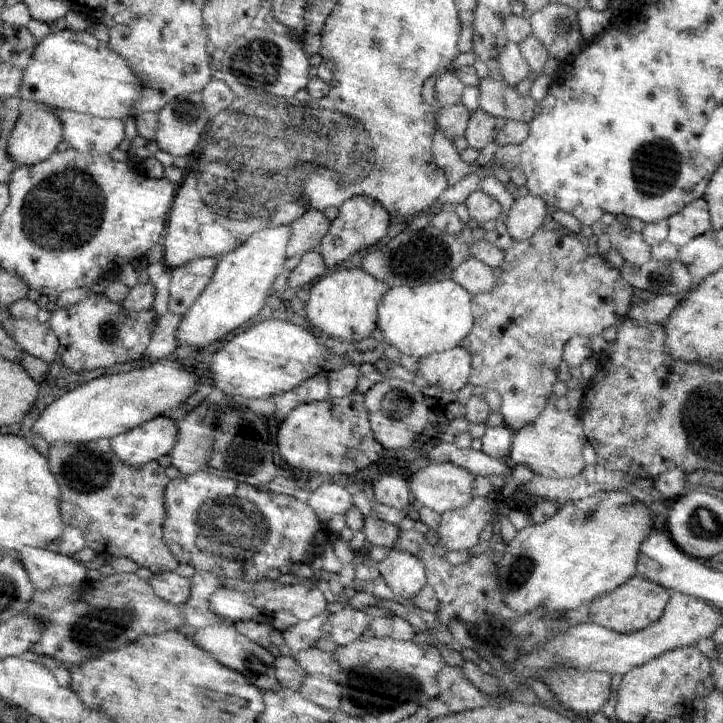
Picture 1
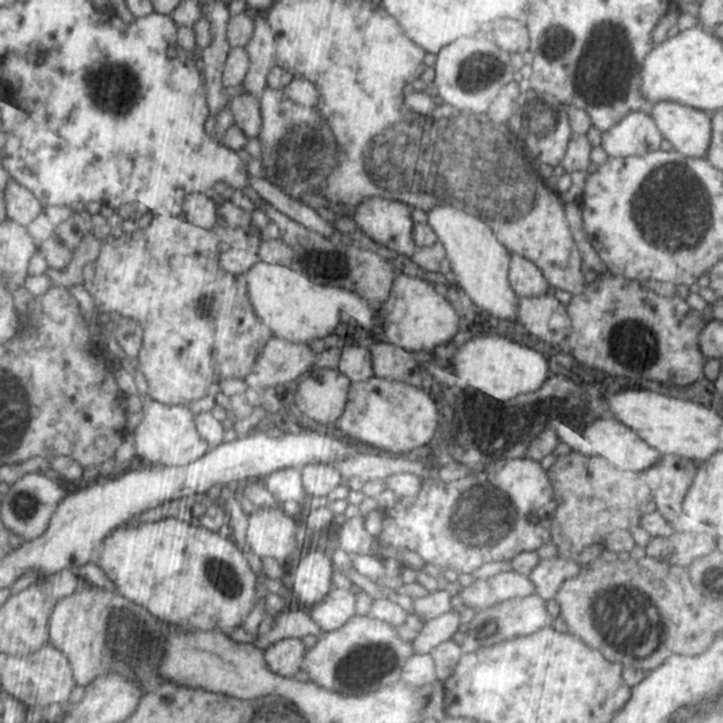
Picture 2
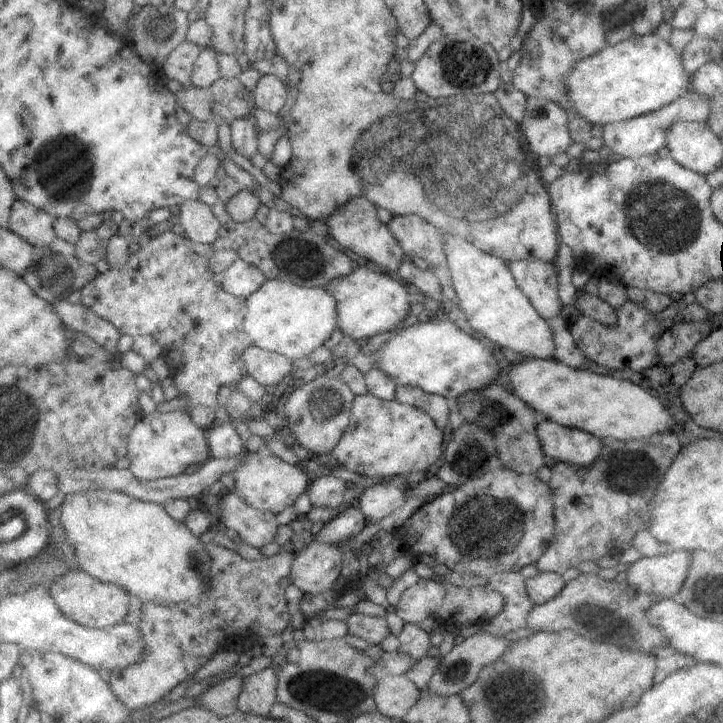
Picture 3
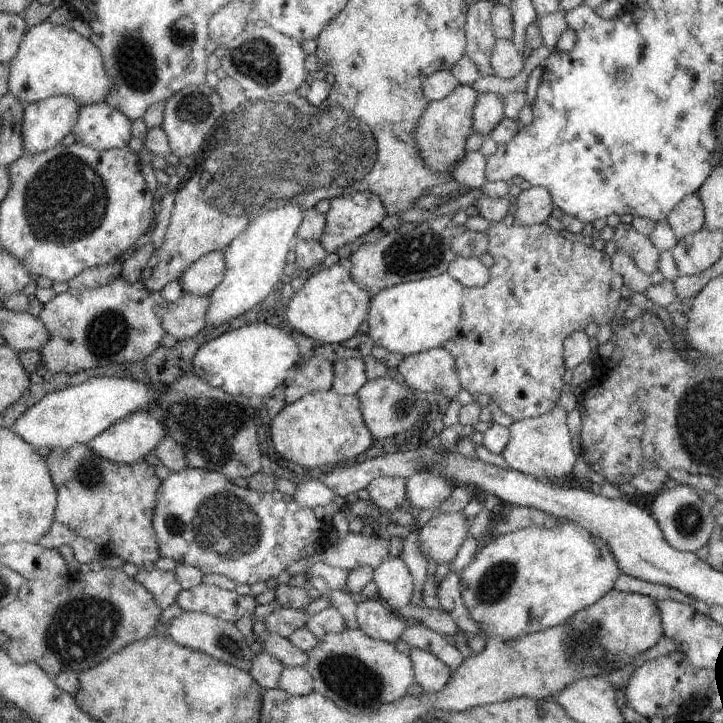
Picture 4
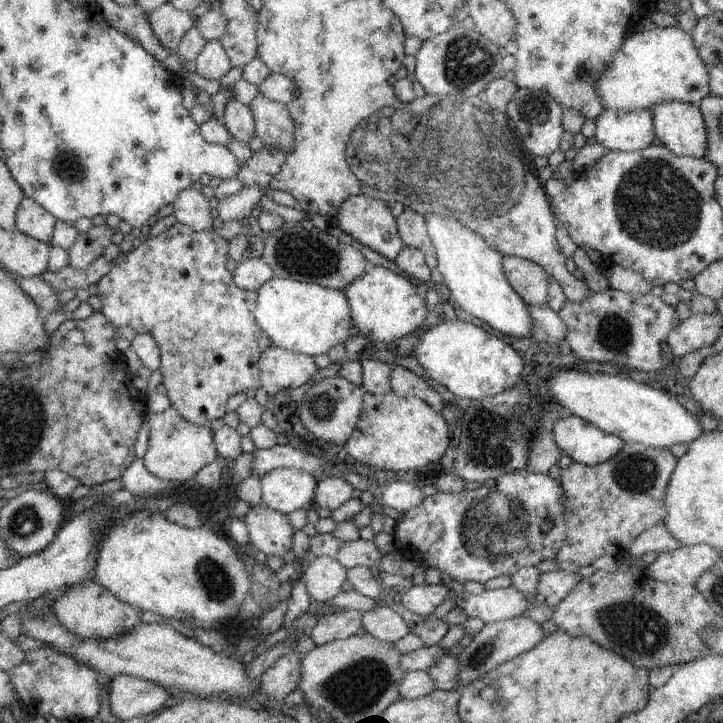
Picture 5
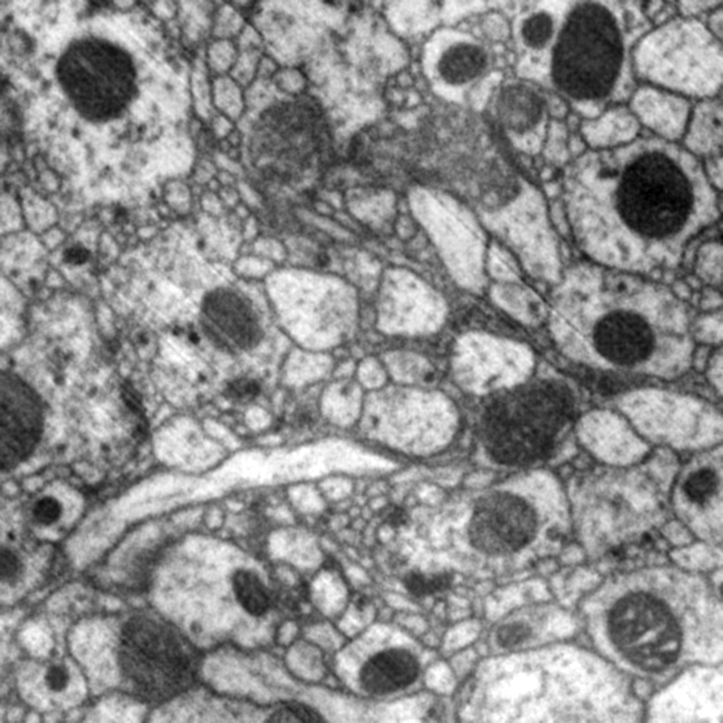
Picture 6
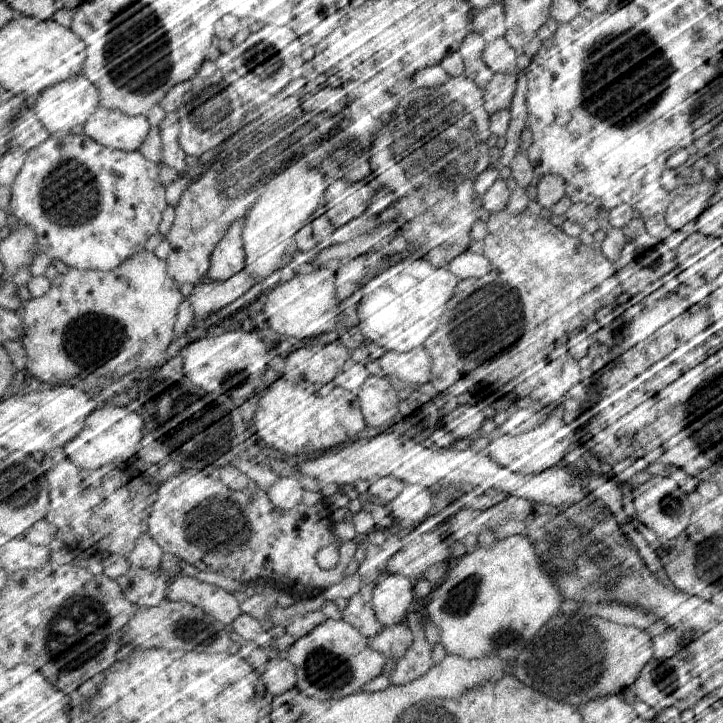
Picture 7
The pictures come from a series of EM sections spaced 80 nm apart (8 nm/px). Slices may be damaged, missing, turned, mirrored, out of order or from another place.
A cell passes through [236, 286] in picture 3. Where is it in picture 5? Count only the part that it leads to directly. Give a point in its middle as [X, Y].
[249, 275]

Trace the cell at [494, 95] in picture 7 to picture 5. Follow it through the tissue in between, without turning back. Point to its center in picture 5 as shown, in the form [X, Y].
[239, 124]

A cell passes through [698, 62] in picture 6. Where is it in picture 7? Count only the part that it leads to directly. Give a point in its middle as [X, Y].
[32, 54]

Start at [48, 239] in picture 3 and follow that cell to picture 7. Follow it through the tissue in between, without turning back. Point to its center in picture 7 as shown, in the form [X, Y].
[682, 215]

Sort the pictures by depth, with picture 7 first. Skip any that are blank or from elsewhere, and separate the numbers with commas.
7, 6, 2, 4, 5, 1, 3

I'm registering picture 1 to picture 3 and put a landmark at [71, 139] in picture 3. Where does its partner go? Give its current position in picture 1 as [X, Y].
[651, 139]

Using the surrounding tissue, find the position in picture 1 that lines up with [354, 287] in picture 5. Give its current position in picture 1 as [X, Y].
[368, 287]

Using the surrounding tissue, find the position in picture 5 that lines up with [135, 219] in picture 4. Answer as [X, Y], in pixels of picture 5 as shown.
[587, 219]

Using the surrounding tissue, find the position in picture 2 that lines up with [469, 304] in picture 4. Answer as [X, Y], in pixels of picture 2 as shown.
[237, 295]

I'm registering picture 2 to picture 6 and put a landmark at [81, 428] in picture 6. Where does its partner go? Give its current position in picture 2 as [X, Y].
[65, 419]

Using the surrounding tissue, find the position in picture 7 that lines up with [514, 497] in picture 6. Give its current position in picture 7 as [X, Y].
[208, 497]

